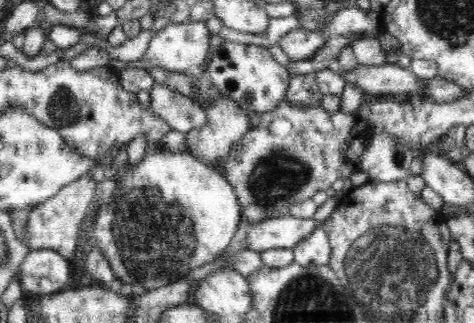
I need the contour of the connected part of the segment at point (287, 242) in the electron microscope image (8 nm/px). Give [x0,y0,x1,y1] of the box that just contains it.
[246,215,322,251]

